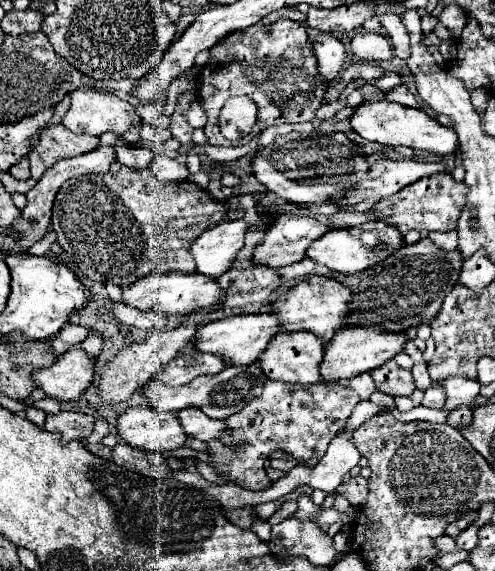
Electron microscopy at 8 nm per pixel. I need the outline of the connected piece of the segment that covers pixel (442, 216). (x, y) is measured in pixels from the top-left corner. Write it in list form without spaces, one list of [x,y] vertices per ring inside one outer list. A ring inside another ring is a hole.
[[[434,174],[430,178],[422,178],[422,180],[406,186],[404,190],[396,192],[390,198],[380,200],[374,208],[374,212],[384,222],[398,226],[398,230],[402,234],[406,234],[412,228],[448,232],[448,230],[456,228],[456,220],[458,220],[462,204],[464,204],[464,194],[466,194],[464,182],[456,182],[450,174]]]

